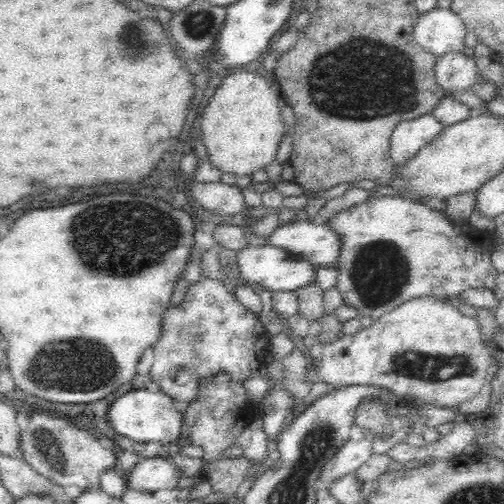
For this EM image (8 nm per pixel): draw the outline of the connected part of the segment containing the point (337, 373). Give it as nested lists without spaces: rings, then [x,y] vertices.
[[[421,297],[383,314],[370,327],[360,329],[353,335],[344,335],[331,341],[324,341],[322,358],[313,366],[319,381],[344,387],[363,384],[389,388],[396,395],[434,400],[436,406],[458,406],[481,391],[490,367],[493,345],[484,343],[480,325],[476,318],[458,311],[450,300]]]

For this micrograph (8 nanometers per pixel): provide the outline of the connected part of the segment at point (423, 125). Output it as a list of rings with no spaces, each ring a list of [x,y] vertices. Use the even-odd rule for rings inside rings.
[[[434,113],[404,120],[396,126],[391,136],[390,156],[395,164],[404,164],[409,158],[419,152],[420,148],[430,144],[442,130],[444,124]]]

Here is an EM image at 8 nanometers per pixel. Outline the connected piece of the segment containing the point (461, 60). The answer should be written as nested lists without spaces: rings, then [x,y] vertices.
[[[463,50],[448,51],[437,57],[434,72],[446,96],[458,90],[469,91],[479,74],[473,55],[466,55]]]

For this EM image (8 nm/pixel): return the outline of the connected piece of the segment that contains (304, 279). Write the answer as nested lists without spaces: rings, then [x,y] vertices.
[[[272,244],[250,245],[246,250],[236,252],[236,263],[243,282],[270,292],[294,292],[306,286],[315,285],[317,282],[316,272],[318,272],[318,267],[316,265],[304,259],[302,255],[297,255]]]

